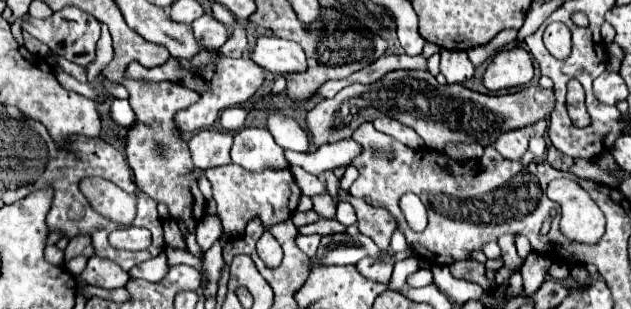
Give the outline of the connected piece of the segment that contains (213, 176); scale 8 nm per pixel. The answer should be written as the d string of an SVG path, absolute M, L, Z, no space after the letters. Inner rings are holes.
M226 164L220 168L208 168L206 178L212 184L214 200L218 202L218 216L224 226L224 234L244 234L244 226L252 218L260 218L262 226L274 226L284 218L292 216L298 206L300 190L290 174L290 170L264 170L260 174L252 174L242 170L236 164Z

